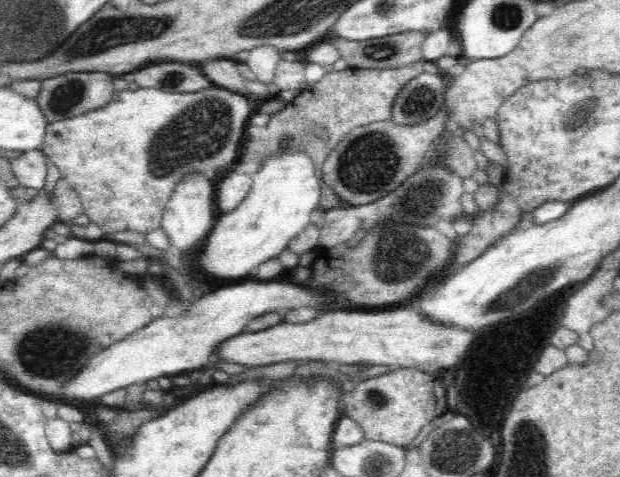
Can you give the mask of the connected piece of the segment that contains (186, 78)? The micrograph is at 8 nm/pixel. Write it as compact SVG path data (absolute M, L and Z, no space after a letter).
M167 62L155 66L146 64L132 73L135 74L139 87L156 88L168 93L192 93L215 86L199 68L181 62Z

